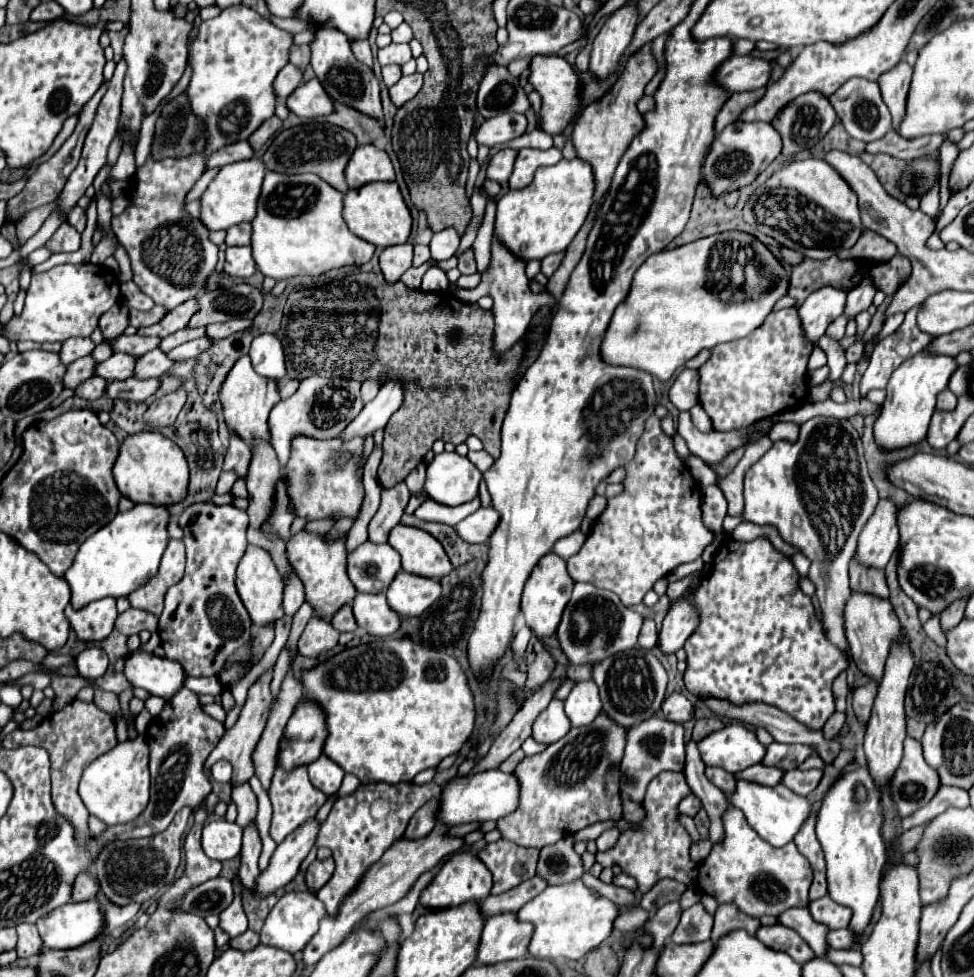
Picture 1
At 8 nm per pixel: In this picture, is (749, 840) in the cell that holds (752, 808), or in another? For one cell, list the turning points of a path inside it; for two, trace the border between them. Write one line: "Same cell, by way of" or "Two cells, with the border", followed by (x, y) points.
Two cells, with the border (729, 805), (740, 809), (747, 823), (757, 832), (757, 835), (774, 848), (781, 848), (787, 845), (787, 843), (793, 842)

